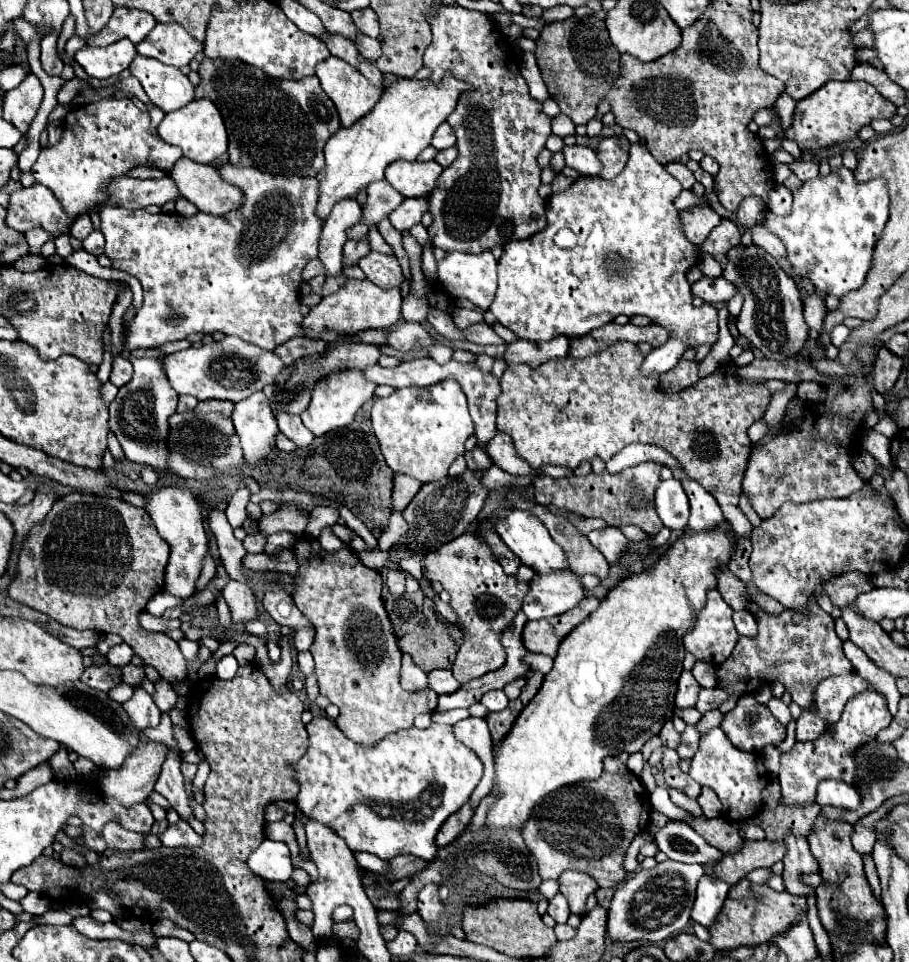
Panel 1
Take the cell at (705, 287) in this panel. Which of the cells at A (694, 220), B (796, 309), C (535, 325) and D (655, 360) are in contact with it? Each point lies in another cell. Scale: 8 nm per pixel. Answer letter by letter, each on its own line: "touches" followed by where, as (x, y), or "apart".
A: apart
B: touches (729, 280)
C: touches (690, 290)
D: apart

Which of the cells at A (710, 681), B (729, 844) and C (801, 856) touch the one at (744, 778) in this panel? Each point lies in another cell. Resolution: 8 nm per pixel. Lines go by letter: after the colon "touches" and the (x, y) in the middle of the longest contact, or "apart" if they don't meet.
A: apart
B: touches (729, 820)
C: apart

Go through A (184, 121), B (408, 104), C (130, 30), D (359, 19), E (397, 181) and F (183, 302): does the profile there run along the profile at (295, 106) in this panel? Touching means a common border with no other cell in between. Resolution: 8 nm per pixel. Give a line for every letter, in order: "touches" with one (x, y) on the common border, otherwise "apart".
A: touches (220, 114)
B: touches (323, 152)
C: apart
D: apart
E: apart
F: touches (270, 173)

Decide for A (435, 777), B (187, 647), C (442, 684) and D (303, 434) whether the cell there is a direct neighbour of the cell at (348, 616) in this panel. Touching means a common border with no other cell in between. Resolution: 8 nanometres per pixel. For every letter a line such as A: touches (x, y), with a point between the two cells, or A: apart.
A: touches (364, 743)
B: apart
C: touches (433, 690)
D: apart

